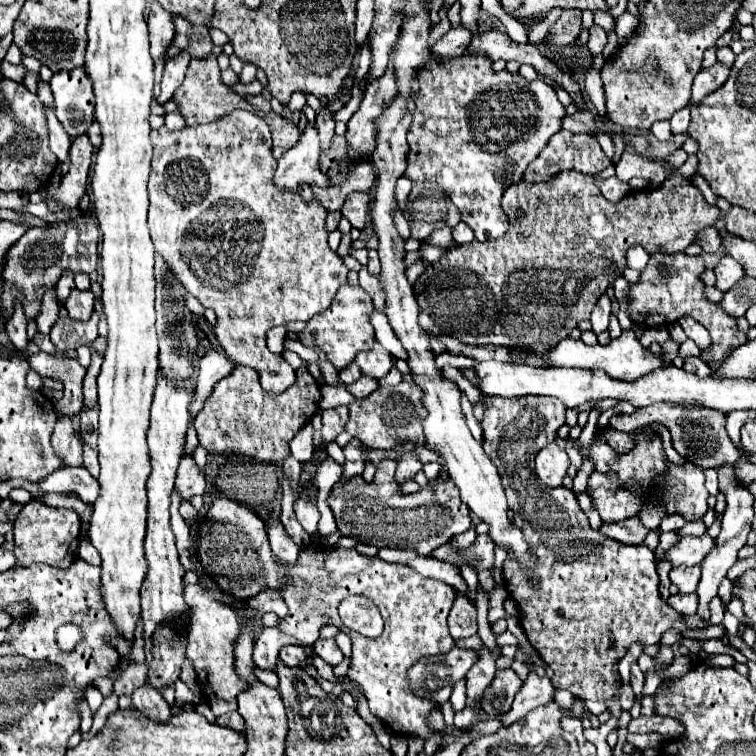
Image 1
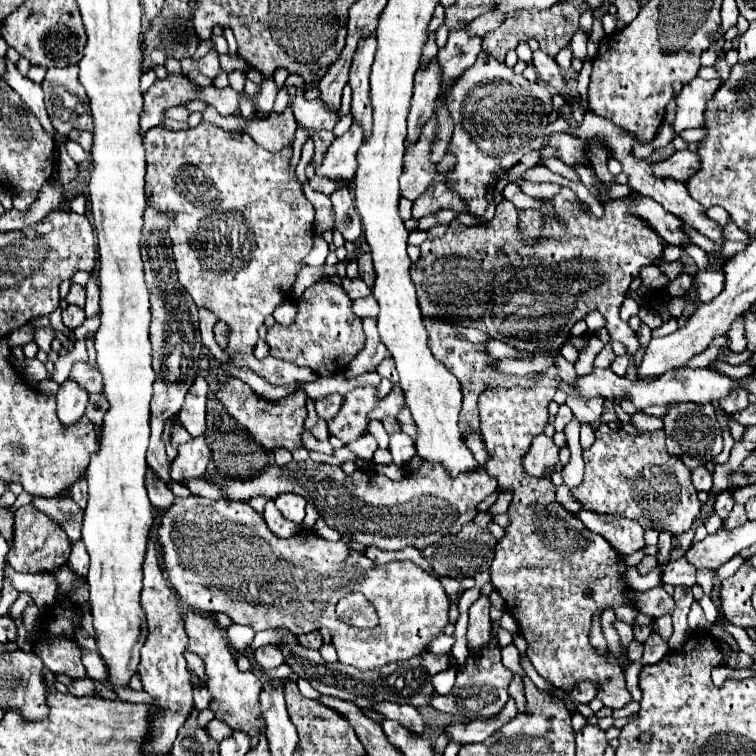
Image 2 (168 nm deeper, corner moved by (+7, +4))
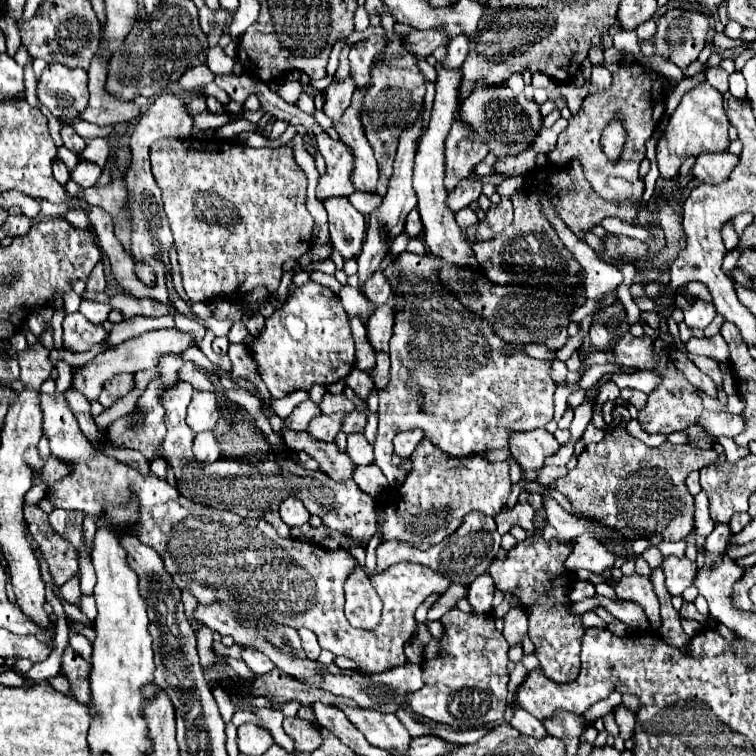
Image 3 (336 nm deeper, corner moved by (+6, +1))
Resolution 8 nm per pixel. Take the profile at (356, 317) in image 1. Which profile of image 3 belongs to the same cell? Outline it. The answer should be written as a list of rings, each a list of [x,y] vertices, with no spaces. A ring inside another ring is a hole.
[[[306,282],[296,288],[290,298],[266,318],[264,328],[248,352],[274,398],[284,398],[296,390],[308,392],[314,384],[334,384],[350,374],[356,360],[348,316],[340,298],[316,282]]]

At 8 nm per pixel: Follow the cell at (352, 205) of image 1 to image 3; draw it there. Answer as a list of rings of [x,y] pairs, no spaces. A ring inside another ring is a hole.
[[[328,198],[324,202],[330,218],[330,234],[332,246],[342,254],[344,260],[360,254],[360,246],[364,244],[366,234],[366,218],[350,204],[348,198]]]

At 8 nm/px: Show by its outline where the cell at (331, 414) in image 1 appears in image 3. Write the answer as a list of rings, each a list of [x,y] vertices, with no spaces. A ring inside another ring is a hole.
[[[326,394],[322,404],[320,404],[320,410],[324,414],[332,414],[332,412],[352,412],[354,410],[354,402],[348,400],[344,394],[338,394],[338,396],[332,396],[332,394]]]

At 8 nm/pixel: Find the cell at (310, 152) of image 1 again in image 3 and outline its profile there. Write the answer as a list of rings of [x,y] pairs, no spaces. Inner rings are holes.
[[[346,78],[342,82],[334,82],[328,86],[324,112],[328,114],[330,120],[336,122],[336,118],[340,118],[340,114],[344,114],[344,110],[350,106],[354,90],[356,90],[356,84],[352,78]]]

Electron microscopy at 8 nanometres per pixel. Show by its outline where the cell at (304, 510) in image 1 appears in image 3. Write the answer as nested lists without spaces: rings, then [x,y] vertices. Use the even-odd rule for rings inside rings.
[[[288,496],[282,504],[280,504],[280,516],[282,516],[282,520],[292,528],[292,526],[302,526],[302,524],[306,524],[308,522],[308,518],[310,518],[310,514],[308,514],[308,510],[304,508],[304,504],[298,500],[298,498],[294,498],[294,496]]]

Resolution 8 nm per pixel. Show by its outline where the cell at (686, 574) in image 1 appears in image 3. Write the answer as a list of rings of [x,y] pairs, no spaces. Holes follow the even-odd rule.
[[[668,556],[662,562],[662,572],[666,576],[666,588],[672,596],[680,596],[684,588],[692,586],[692,580],[696,576],[696,564],[688,558],[676,558]]]

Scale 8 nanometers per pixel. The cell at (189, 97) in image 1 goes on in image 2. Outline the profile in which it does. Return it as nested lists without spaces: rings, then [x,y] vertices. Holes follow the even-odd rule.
[[[207,105],[207,109],[203,111],[203,121],[209,121],[225,131],[247,131],[267,151],[281,151],[283,147],[291,145],[297,129],[289,107],[283,113],[269,113],[269,117],[265,119],[253,117],[251,121],[247,121],[241,115],[221,117],[215,107]]]

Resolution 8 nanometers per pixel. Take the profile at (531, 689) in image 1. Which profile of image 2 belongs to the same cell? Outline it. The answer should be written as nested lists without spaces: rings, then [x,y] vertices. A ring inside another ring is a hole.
[[[513,699],[507,701],[507,705],[503,707],[503,711],[499,715],[495,715],[493,719],[473,719],[473,721],[461,721],[461,723],[451,723],[447,725],[447,731],[451,735],[453,741],[459,741],[461,745],[467,743],[479,743],[485,741],[487,737],[491,737],[495,731],[499,731],[503,725],[507,725],[513,717],[517,715],[517,705]]]

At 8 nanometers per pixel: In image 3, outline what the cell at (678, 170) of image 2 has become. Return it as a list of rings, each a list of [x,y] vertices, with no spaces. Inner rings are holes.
[[[716,152],[716,154],[702,154],[696,158],[694,164],[694,178],[696,182],[706,182],[706,184],[720,184],[728,180],[730,172],[738,164],[738,156],[730,152]]]

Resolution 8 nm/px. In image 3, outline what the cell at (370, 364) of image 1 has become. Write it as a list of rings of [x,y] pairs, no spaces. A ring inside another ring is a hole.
[[[392,302],[382,304],[374,310],[368,322],[368,340],[376,352],[388,352],[388,342],[394,334],[394,308]]]

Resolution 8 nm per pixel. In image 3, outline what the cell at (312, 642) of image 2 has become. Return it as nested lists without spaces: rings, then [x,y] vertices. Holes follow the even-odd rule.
[[[300,628],[297,632],[306,656],[311,660],[317,660],[322,650],[318,643],[317,636],[306,628]]]

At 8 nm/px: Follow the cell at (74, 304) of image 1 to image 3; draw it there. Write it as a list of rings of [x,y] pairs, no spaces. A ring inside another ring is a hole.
[[[80,312],[68,314],[62,326],[64,326],[64,348],[74,354],[86,352],[108,338],[108,332],[102,326],[88,322]]]

